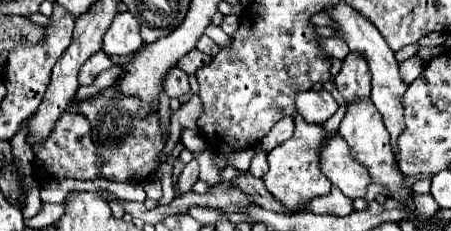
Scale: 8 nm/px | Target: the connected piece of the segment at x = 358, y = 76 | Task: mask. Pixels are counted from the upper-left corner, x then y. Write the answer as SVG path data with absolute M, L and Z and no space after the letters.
M350 53L342 61L342 69L334 81L348 103L354 101L356 97L368 97L370 95L368 61L360 53Z

